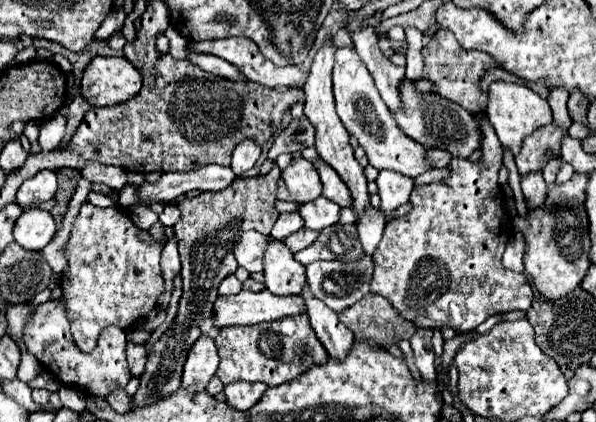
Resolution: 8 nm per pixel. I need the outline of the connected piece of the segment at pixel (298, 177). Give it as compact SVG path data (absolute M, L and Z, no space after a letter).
M304 157L292 159L290 165L282 171L286 189L290 191L294 203L304 205L316 201L322 195L322 181L316 167Z

